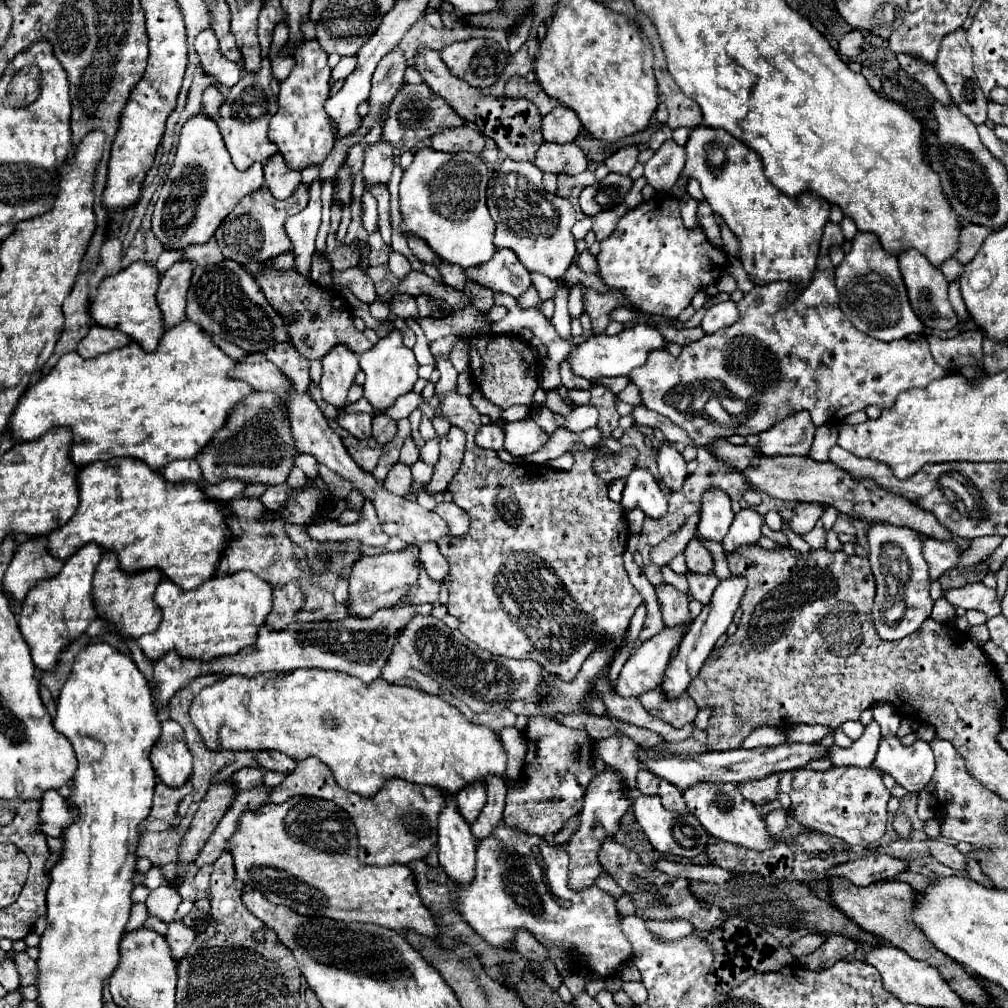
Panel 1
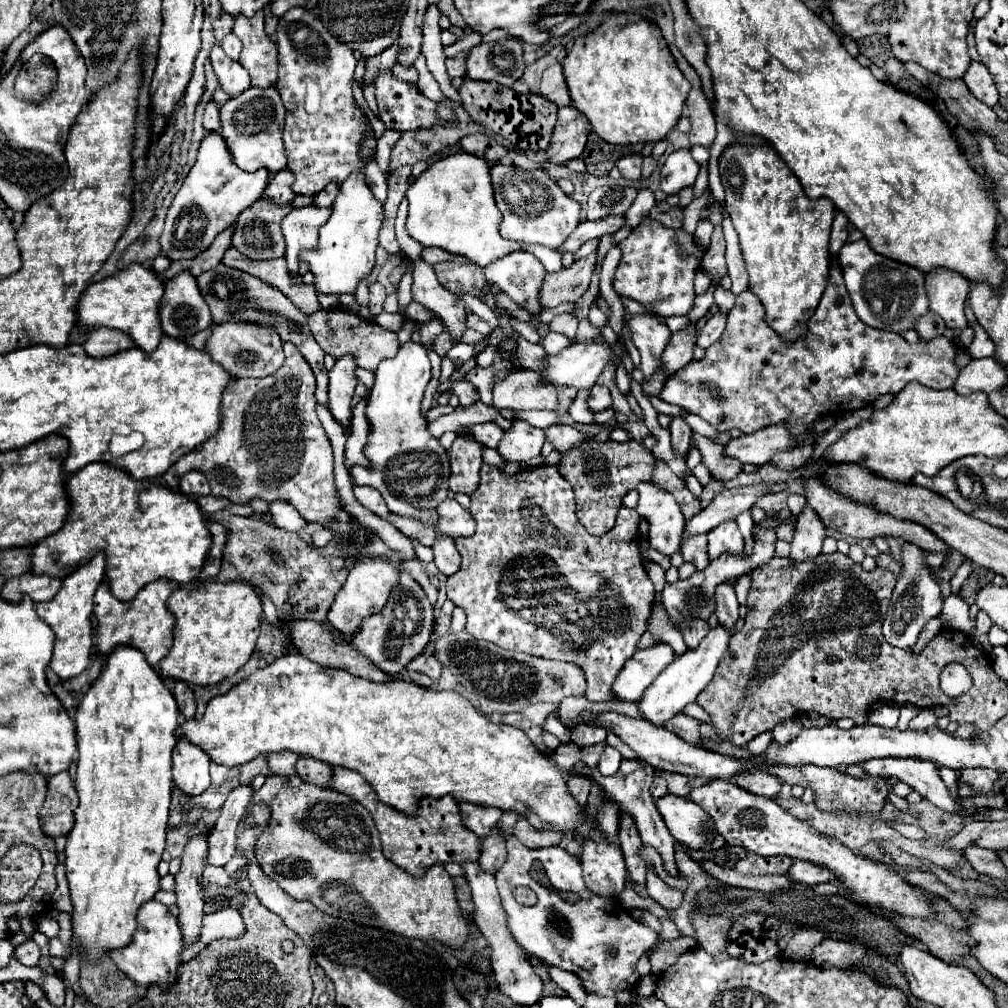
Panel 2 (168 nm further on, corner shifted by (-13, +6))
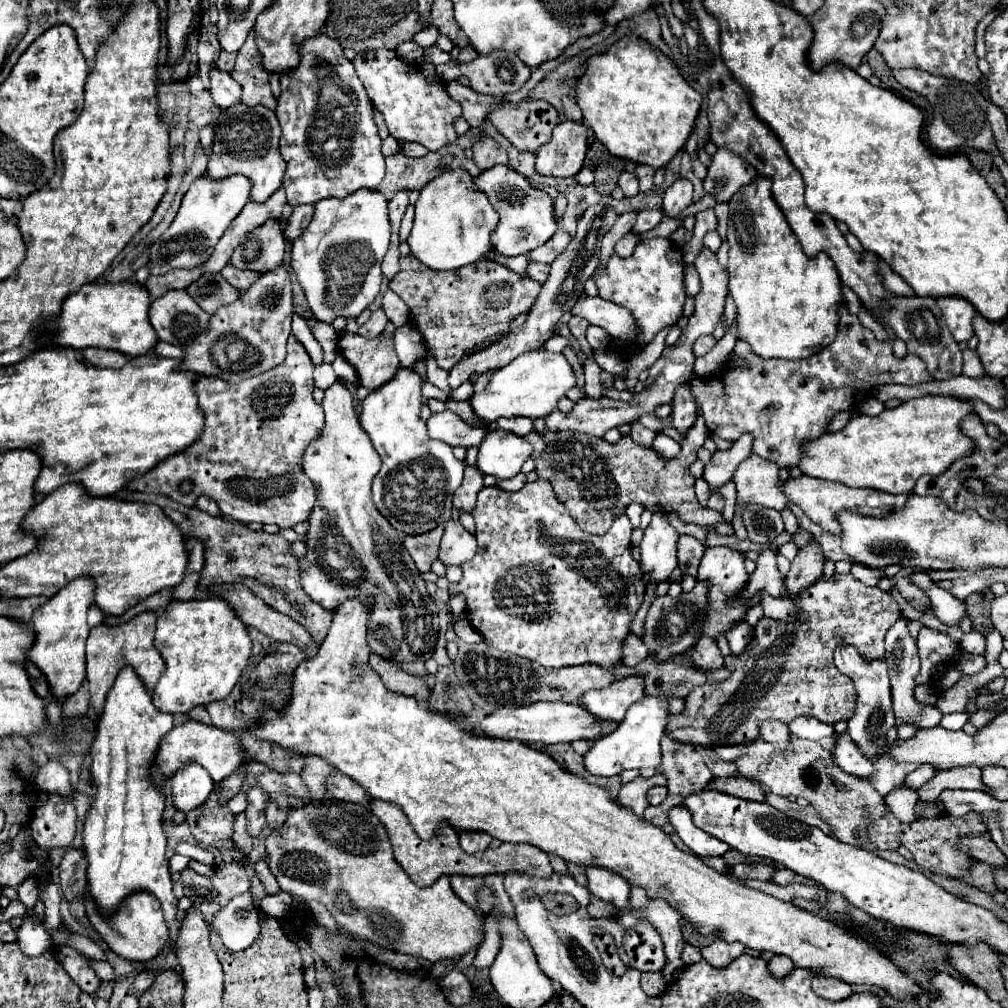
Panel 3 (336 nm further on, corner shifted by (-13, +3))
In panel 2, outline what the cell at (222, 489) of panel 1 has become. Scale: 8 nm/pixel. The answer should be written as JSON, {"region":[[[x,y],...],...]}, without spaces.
{"region":[[[207,495],[207,497],[193,497],[193,501],[201,507],[201,511],[205,513],[215,513],[215,511],[221,511],[225,509],[229,503],[225,503],[225,499],[213,499],[213,495]]]}

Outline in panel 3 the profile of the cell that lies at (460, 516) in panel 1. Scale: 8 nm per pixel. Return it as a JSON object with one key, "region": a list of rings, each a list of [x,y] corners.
{"region":[[[449,520],[445,524],[445,532],[441,538],[439,558],[443,564],[463,564],[469,562],[477,552],[477,540],[471,532],[467,532],[459,520]]]}

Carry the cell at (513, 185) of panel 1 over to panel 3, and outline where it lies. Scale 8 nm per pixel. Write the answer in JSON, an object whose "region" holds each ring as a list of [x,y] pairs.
{"region":[[[493,166],[475,178],[475,186],[487,194],[491,206],[499,212],[499,224],[493,232],[493,246],[503,256],[519,256],[545,244],[557,232],[557,218],[553,212],[553,200],[547,192],[533,188],[519,172],[507,166]]]}

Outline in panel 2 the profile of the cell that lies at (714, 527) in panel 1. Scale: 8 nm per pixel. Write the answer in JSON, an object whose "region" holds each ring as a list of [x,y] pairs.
{"region":[[[727,521],[723,525],[717,525],[713,531],[707,533],[709,537],[709,559],[717,559],[723,553],[739,555],[743,551],[743,537],[737,529],[735,521]]]}

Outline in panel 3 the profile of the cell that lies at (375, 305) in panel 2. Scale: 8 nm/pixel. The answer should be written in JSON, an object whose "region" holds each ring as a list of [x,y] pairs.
{"region":[[[377,308],[371,312],[371,318],[359,328],[359,334],[367,336],[367,338],[375,338],[377,334],[381,334],[385,324],[387,324],[387,316],[385,316],[383,308]]]}

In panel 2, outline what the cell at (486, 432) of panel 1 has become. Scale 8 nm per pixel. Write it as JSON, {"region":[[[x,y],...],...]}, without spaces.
{"region":[[[489,421],[489,423],[479,423],[479,425],[459,431],[459,435],[465,435],[465,433],[469,433],[477,443],[481,443],[485,447],[497,447],[497,443],[505,431],[497,423]]]}

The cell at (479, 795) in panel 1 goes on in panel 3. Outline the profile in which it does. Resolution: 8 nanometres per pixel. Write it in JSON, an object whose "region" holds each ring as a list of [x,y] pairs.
{"region":[[[465,832],[465,834],[459,834],[459,842],[467,854],[473,854],[473,852],[487,850],[491,844],[491,838],[489,834],[481,834],[481,832]]]}

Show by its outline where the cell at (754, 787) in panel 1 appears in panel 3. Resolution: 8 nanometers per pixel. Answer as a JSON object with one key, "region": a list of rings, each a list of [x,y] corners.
{"region":[[[727,776],[727,778],[717,778],[715,782],[709,784],[709,788],[715,788],[725,794],[733,794],[737,798],[745,800],[755,800],[755,802],[765,802],[765,792],[757,780],[749,780],[745,776]]]}

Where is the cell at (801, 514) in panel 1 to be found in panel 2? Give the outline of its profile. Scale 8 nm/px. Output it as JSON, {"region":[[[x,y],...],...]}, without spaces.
{"region":[[[805,507],[797,519],[789,559],[795,563],[815,559],[821,553],[823,539],[825,539],[825,527],[823,527],[821,519],[817,519],[817,515],[813,515],[813,511],[809,511],[809,507]]]}

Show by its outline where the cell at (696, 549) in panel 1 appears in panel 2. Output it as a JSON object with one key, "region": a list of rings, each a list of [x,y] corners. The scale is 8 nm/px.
{"region":[[[697,535],[691,539],[685,539],[681,543],[681,555],[685,561],[693,563],[699,571],[709,565],[709,555],[707,555],[707,537]]]}

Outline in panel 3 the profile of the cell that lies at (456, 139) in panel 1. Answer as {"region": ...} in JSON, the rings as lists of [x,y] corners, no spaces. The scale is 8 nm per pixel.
{"region":[[[481,138],[479,142],[473,144],[471,150],[479,170],[487,170],[497,164],[507,164],[507,152],[493,138]]]}

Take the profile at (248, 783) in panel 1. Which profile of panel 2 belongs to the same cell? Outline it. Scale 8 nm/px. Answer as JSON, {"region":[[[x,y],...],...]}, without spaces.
{"region":[[[241,785],[231,791],[229,799],[225,801],[221,815],[209,835],[209,855],[207,863],[209,865],[225,865],[233,853],[235,853],[235,831],[239,825],[239,819],[253,795],[253,789],[249,785]]]}

